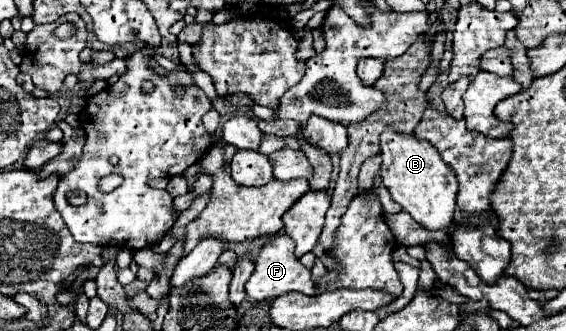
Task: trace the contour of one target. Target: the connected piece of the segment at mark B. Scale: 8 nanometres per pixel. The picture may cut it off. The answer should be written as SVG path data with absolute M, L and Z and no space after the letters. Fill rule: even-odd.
M386 127L386 131L380 135L380 147L382 181L392 199L424 229L448 231L454 225L458 181L452 167L442 161L436 147L428 141L418 141L414 135L402 135L392 127Z

